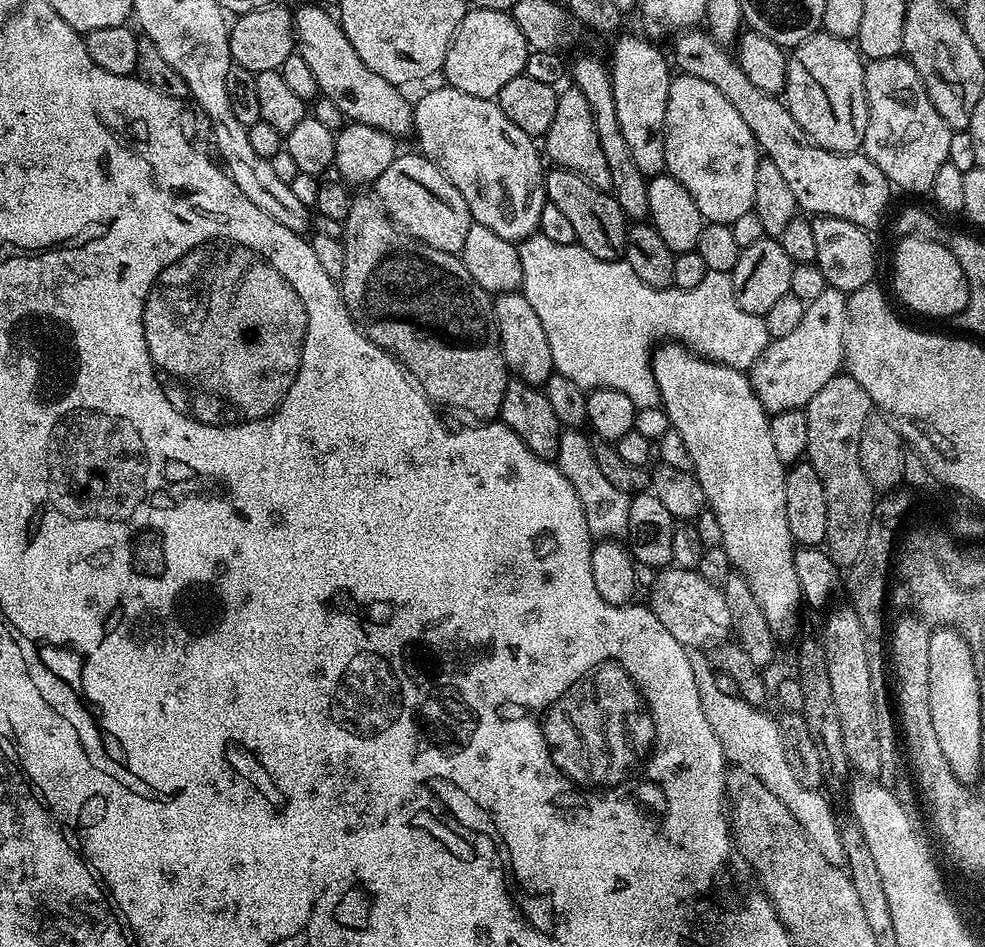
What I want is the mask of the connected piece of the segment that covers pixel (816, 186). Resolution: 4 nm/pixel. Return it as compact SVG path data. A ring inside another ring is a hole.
M688 30L676 44L676 60L683 71L690 76L710 82L727 98L737 117L745 124L747 131L756 135L756 144L763 155L768 157L781 174L785 183L796 199L797 209L812 212L813 217L833 216L842 218L854 226L873 230L884 220L884 211L888 208L888 199L894 195L888 179L862 154L845 154L827 152L811 143L799 144L792 136L787 136L776 125L775 95L758 91L742 74L739 63L728 64L724 52L715 48L715 40L707 31L692 32Z

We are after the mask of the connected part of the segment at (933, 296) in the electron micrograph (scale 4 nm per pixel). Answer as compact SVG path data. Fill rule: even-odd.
M904 236L897 242L896 249L892 252L892 292L910 311L917 312L920 316L956 318L968 305L968 288L964 285L964 275L954 254L948 249L947 243L927 236Z

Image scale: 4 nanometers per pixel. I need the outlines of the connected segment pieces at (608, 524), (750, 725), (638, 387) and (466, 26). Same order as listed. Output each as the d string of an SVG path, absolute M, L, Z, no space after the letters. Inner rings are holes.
M564 430L558 436L558 467L568 480L584 511L584 522L593 537L604 536L607 532L623 533L628 526L629 497L619 492L598 470L593 445L587 444L576 430Z
M708 682L699 685L698 701L701 715L713 734L720 739L723 755L740 764L738 766L741 769L757 776L766 786L766 790L773 792L778 802L782 802L782 806L786 806L786 810L794 814L798 823L808 820L808 828L812 828L809 840L816 836L815 840L828 840L828 844L832 844L832 840L840 836L838 824L836 828L827 802L819 796L821 793L815 788L802 786L802 782L798 782L798 778L794 778L794 774L791 773L790 762L786 762L786 749L777 717L767 716L763 707L748 704L739 694L731 696L719 693Z
M533 234L527 240L519 241L518 253L522 291L542 324L552 355L552 367L577 389L613 388L630 398L637 409L654 408L658 404L658 393L656 379L652 376L650 349L655 336L668 336L664 338L679 342L701 357L737 370L751 369L770 343L763 319L755 312L743 312L732 299L730 280L725 273L705 271L702 280L688 290L671 286L651 288L641 282L623 258L594 258L594 254L575 242L550 242L550 238Z
M473 7L464 13L462 22L452 36L444 55L442 73L451 87L466 94L492 98L499 88L510 82L510 78L523 73L529 51L528 41L507 11Z

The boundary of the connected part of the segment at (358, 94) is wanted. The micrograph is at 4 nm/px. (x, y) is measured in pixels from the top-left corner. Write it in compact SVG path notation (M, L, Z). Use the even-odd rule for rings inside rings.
M320 8L295 9L294 36L299 44L298 54L306 66L310 66L319 93L328 96L329 102L345 116L345 121L377 128L393 138L404 136L407 132L409 135L413 131L413 105L410 100L408 104L397 85L374 74L360 61L333 13L331 16Z

